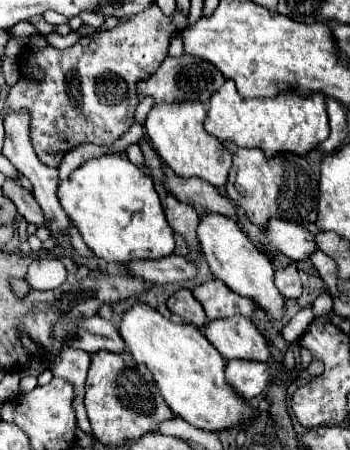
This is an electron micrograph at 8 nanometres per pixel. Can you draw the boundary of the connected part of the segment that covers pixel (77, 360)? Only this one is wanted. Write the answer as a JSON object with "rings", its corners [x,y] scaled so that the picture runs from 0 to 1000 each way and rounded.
{"rings":[[[183,771],[171,780],[171,789],[154,798],[149,807],[149,829],[160,838],[183,838],[211,856],[214,887],[209,907],[217,922],[220,947],[243,962],[263,962],[257,938],[240,902],[240,876],[246,829],[251,829],[251,811],[257,811],[257,789],[223,776],[200,776]]]}

